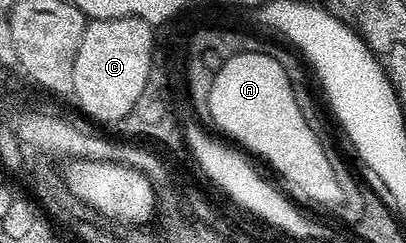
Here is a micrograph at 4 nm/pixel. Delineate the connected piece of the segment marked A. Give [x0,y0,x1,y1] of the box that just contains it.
[208,49,335,201]

